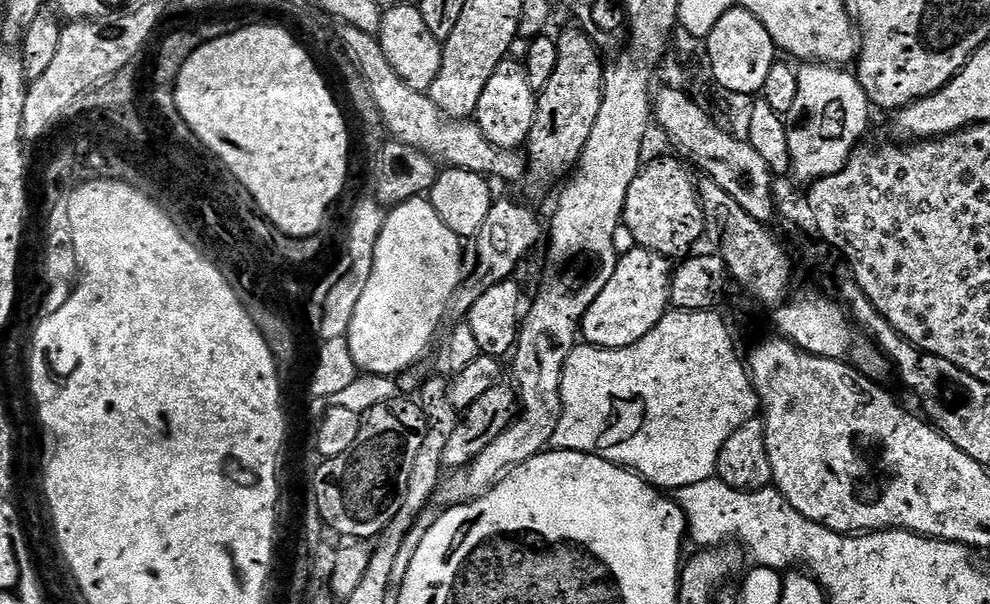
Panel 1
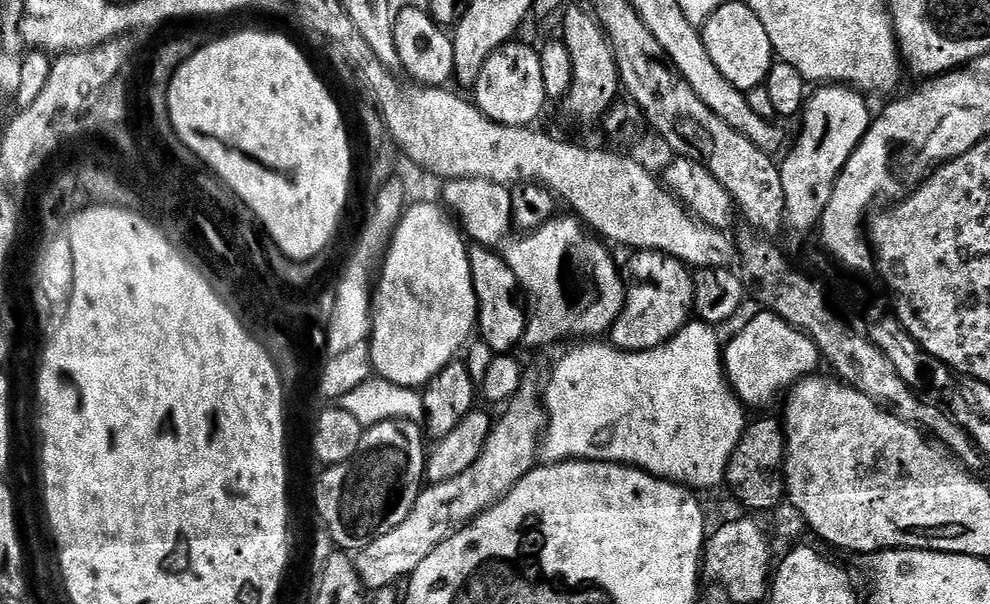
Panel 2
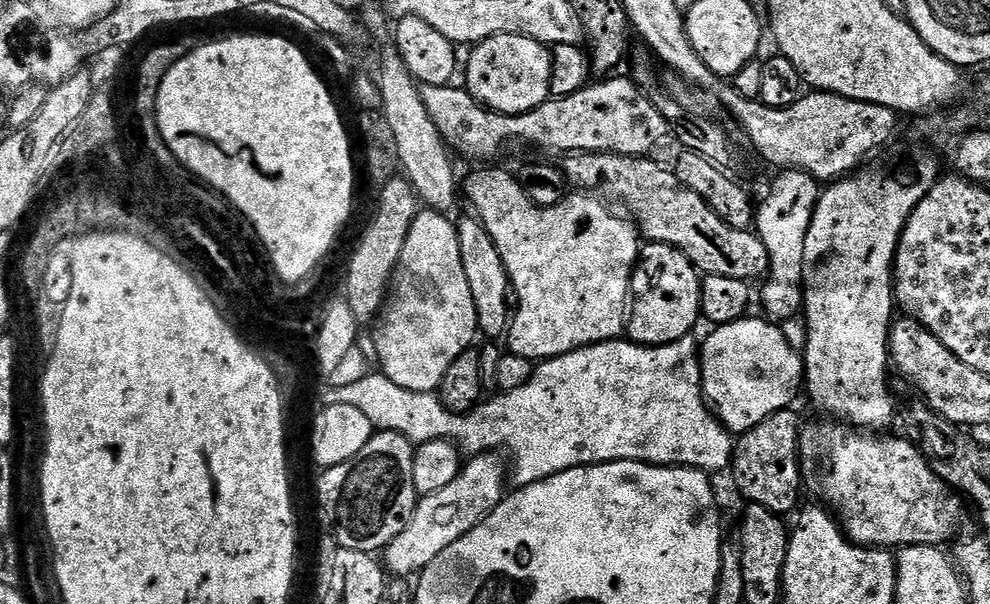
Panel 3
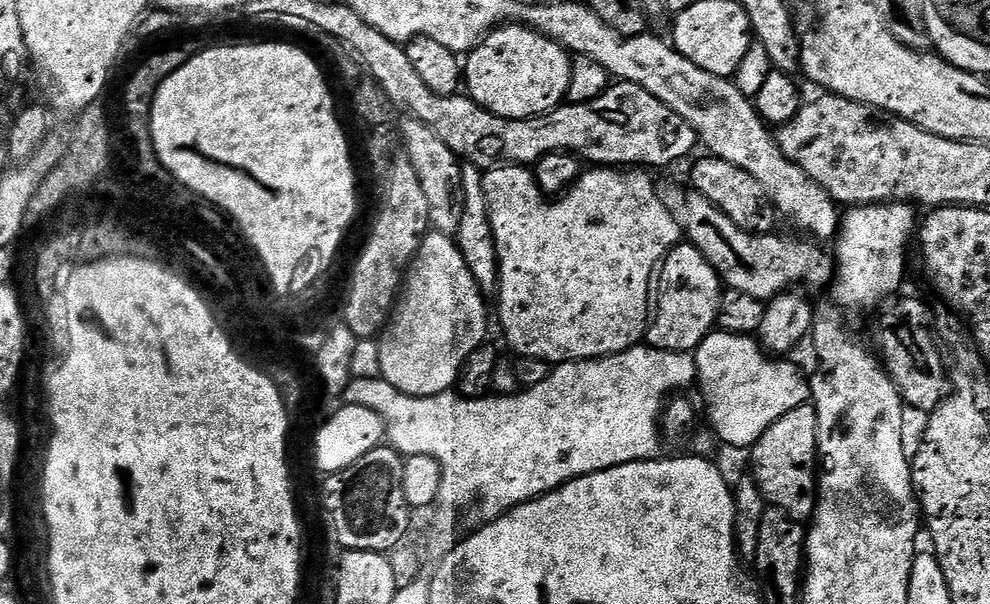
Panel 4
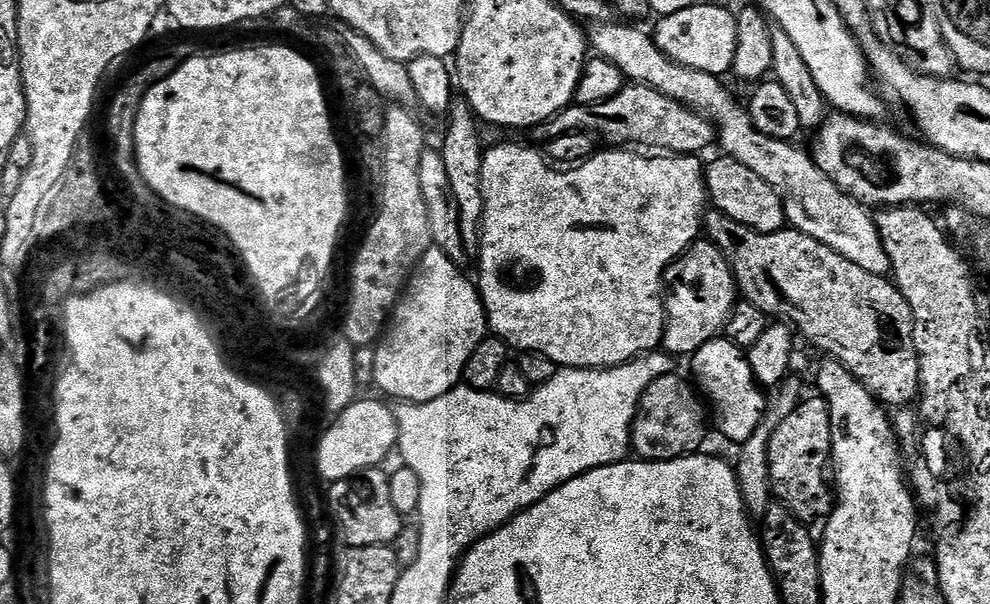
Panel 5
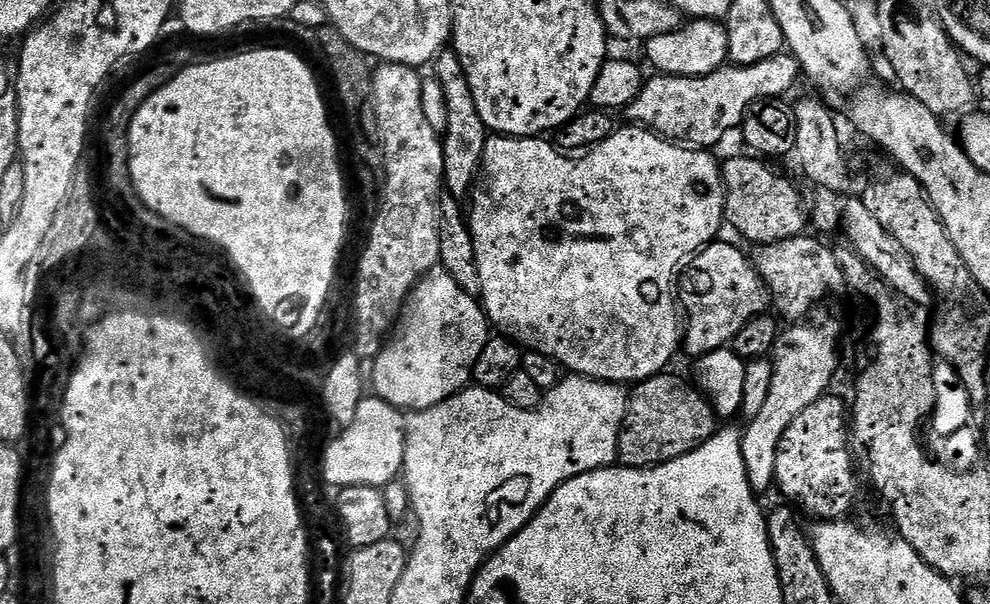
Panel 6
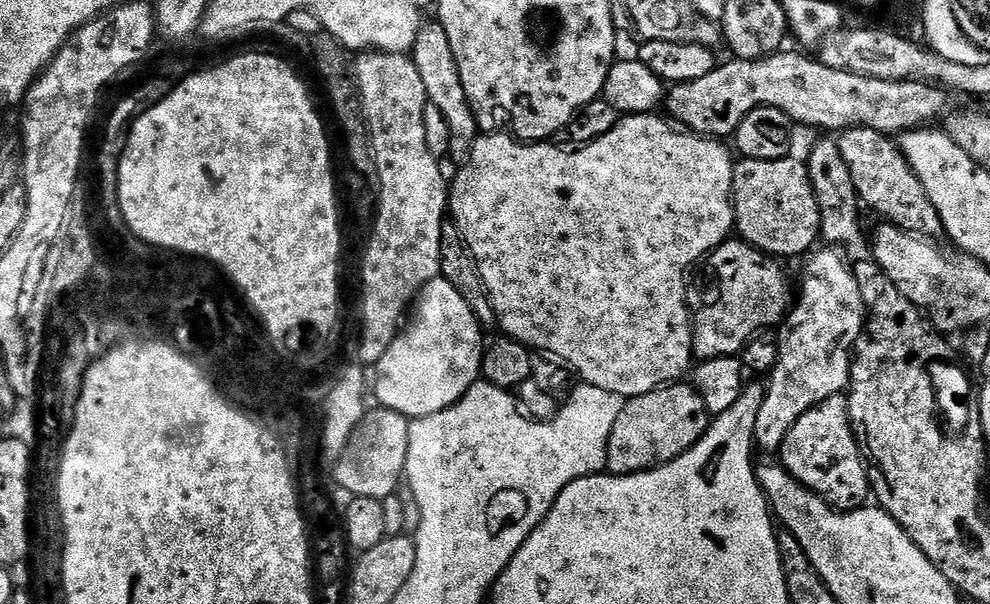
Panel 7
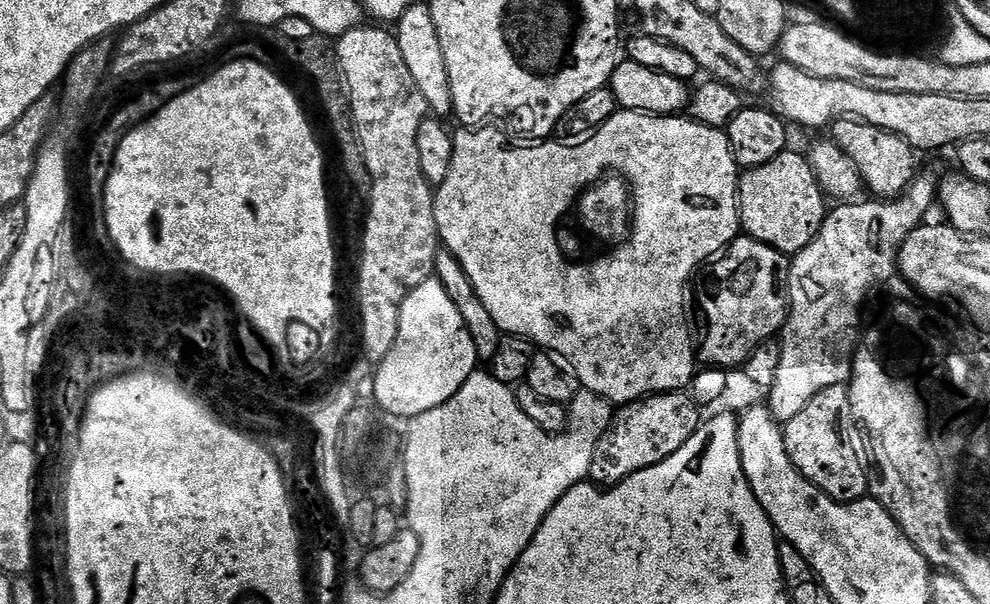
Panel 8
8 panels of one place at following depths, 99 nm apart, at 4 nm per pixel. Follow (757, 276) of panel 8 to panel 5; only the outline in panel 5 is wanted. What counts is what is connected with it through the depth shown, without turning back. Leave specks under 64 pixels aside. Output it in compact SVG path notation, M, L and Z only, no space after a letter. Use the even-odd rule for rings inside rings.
M707 239L696 243L677 258L664 271L664 321L663 351L669 357L691 357L706 342L717 339L728 325L728 318L738 303L736 276L726 258Z

